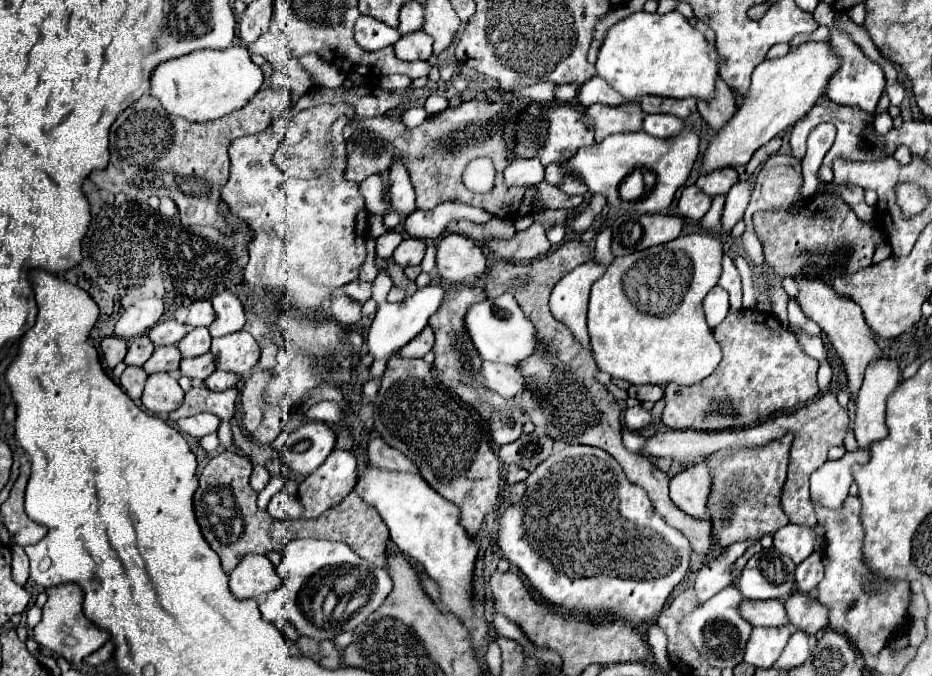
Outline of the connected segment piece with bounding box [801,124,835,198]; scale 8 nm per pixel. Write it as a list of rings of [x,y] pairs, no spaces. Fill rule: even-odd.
[[[819,124],[807,138],[807,154],[803,158],[803,196],[811,198],[823,180],[819,178],[819,168],[823,162],[823,156],[833,146],[835,140],[835,126],[833,124]]]

